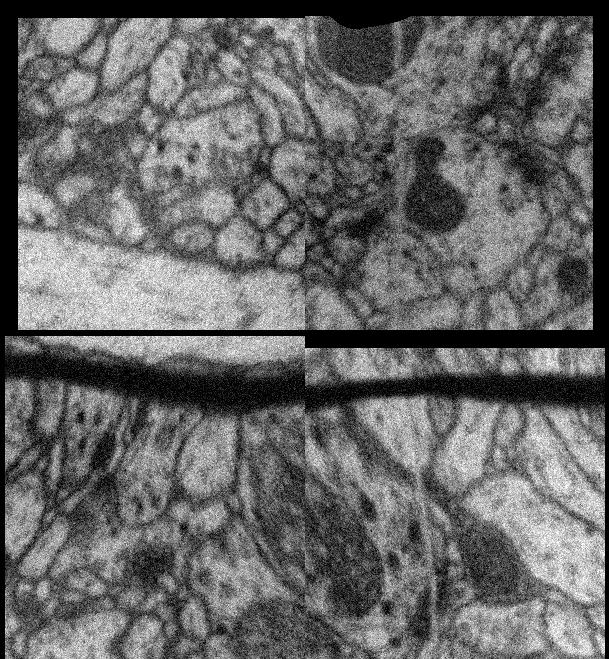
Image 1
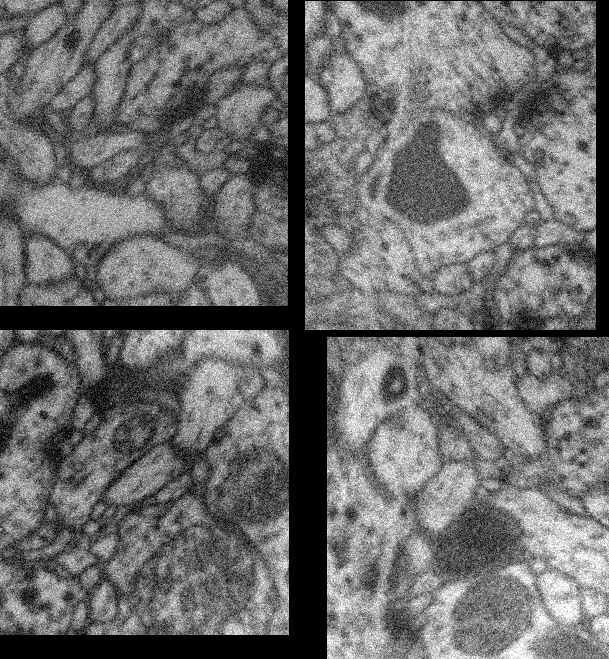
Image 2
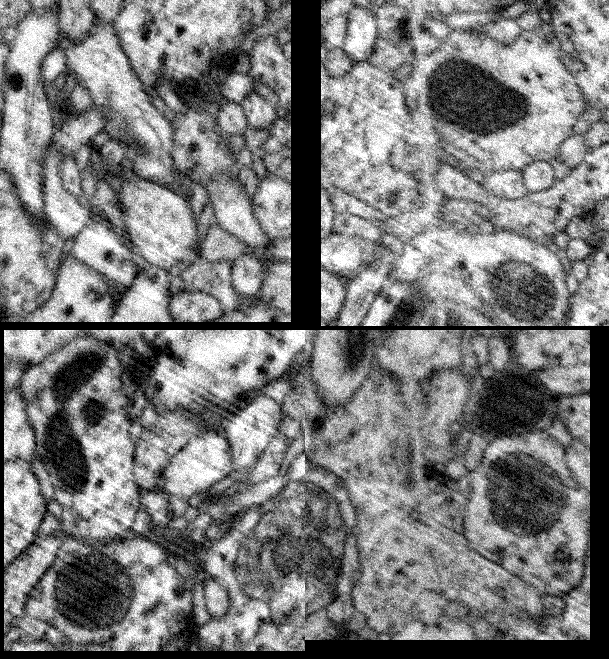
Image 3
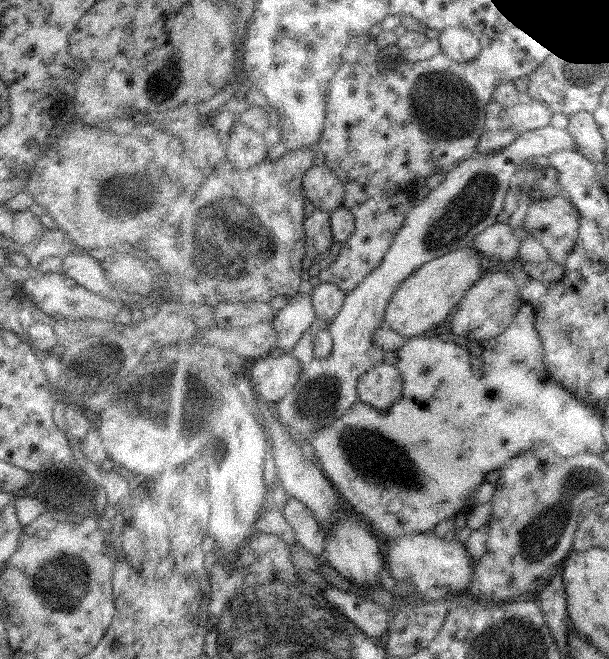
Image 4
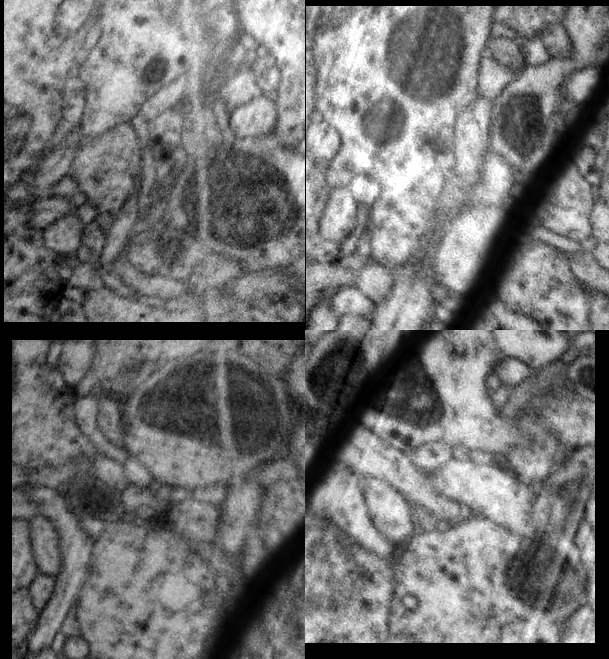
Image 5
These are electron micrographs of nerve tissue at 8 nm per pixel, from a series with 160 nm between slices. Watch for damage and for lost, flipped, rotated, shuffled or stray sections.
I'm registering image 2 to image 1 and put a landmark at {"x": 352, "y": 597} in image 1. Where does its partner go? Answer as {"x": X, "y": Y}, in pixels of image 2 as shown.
{"x": 268, "y": 517}

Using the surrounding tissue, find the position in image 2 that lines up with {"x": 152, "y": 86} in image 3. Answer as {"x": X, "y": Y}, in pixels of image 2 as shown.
{"x": 141, "y": 126}

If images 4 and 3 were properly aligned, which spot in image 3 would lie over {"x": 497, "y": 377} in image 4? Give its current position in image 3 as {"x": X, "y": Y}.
{"x": 97, "y": 299}

